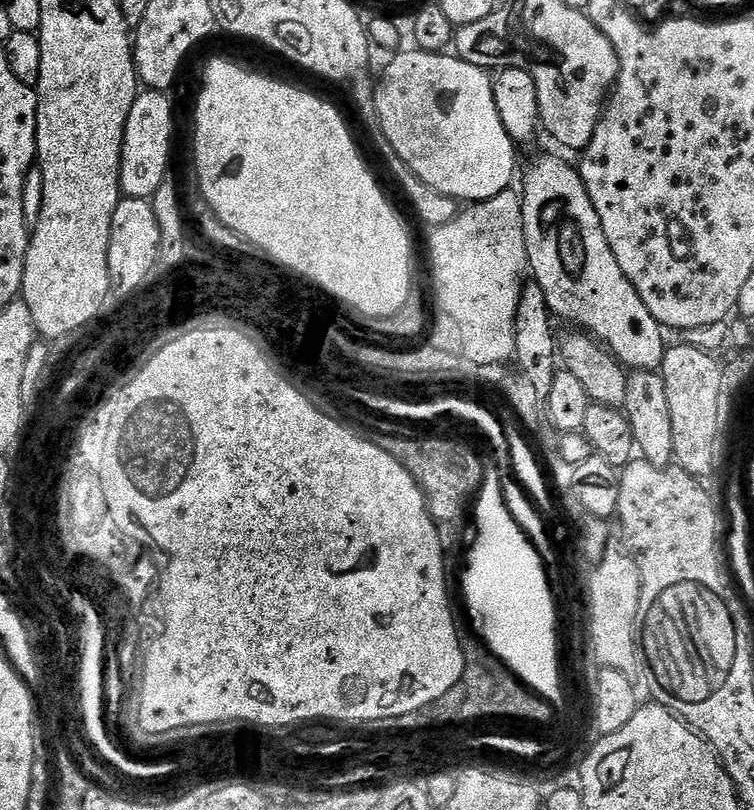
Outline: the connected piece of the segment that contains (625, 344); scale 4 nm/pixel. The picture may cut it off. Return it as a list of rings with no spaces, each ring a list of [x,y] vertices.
[[[556,156],[538,157],[529,166],[528,173],[524,176],[522,222],[524,223],[524,237],[526,238],[526,254],[528,255],[530,276],[545,294],[551,315],[556,318],[561,316],[562,319],[569,320],[572,326],[587,332],[589,336],[599,340],[624,365],[625,369],[656,372],[664,362],[664,353],[666,351],[666,343],[664,344],[665,329],[654,318],[654,314],[650,314],[650,310],[646,310],[646,302],[642,302],[642,298],[638,298],[638,290],[634,290],[634,286],[630,286],[630,278],[626,278],[626,274],[622,274],[622,266],[618,266],[618,258],[614,258],[614,250],[610,250],[610,242],[606,242],[606,234],[602,234],[602,222],[598,222],[598,210],[594,210],[594,202],[590,202],[590,194],[586,194],[586,186],[582,182],[579,171],[573,165],[571,168],[566,161],[559,160]]]

